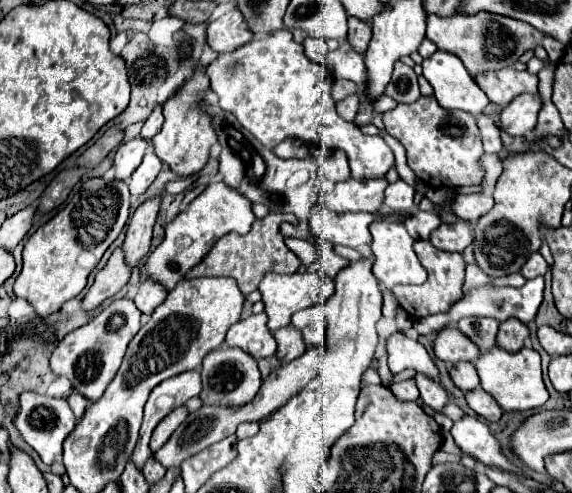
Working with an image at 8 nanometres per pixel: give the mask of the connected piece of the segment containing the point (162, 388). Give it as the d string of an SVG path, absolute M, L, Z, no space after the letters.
M199 371L181 373L179 377L169 377L167 381L163 381L161 385L157 385L151 391L149 401L145 405L145 417L143 417L139 441L137 441L137 447L133 453L133 461L139 469L143 467L143 461L147 461L151 457L149 439L151 439L151 433L157 427L157 423L163 417L167 417L175 407L185 405L187 399L197 397L199 393L201 393L201 373Z

